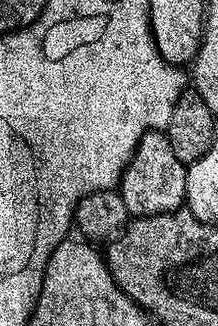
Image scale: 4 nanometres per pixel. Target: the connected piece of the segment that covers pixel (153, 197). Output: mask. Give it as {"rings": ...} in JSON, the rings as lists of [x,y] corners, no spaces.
{"rings":[[[165,131],[145,132],[122,171],[120,191],[131,217],[155,216],[183,207],[186,202],[186,170],[187,165],[176,158],[176,150],[172,150],[172,142]]]}

